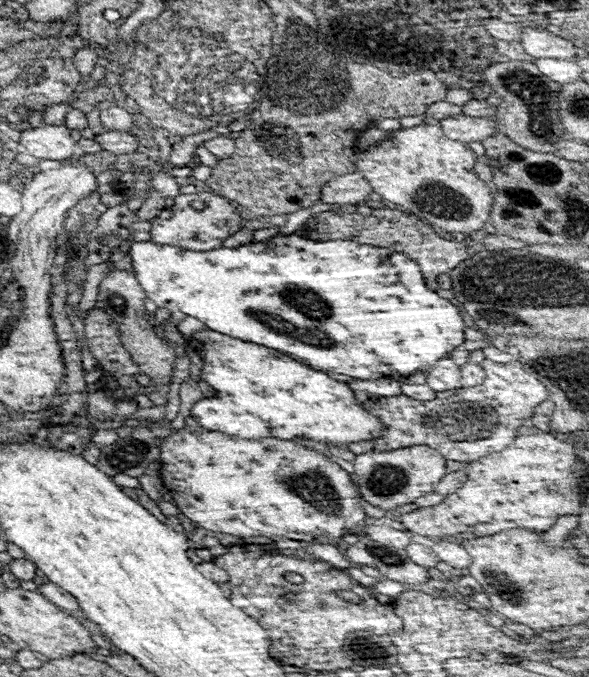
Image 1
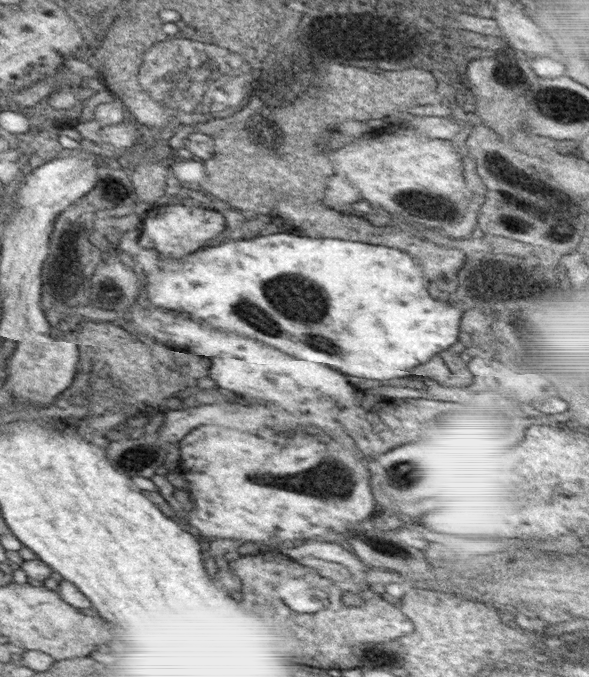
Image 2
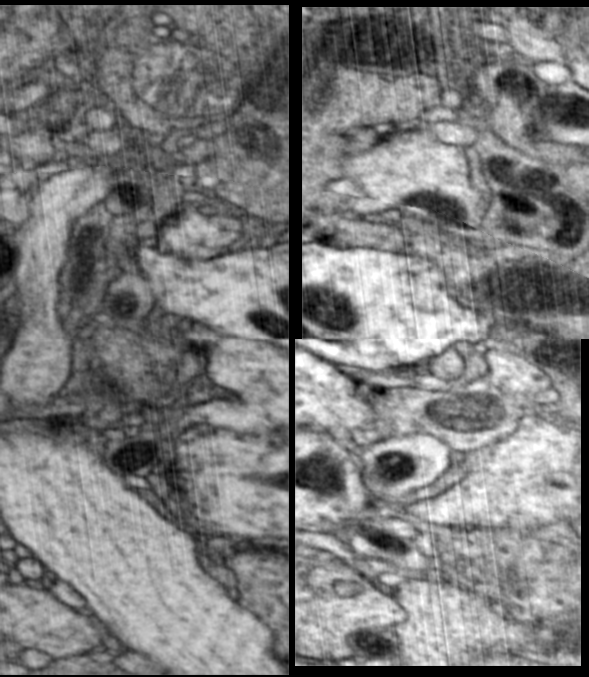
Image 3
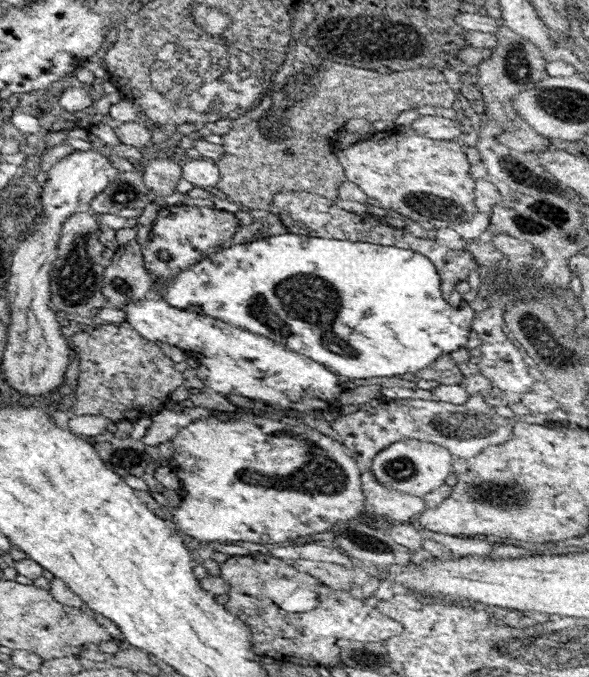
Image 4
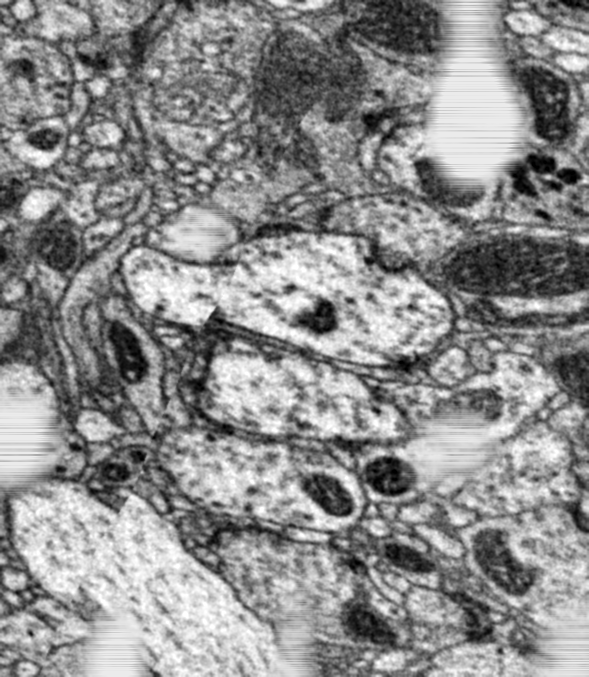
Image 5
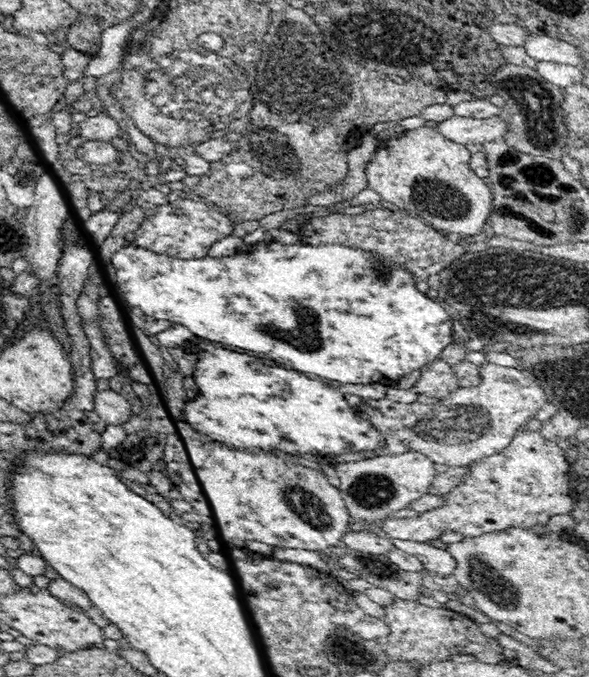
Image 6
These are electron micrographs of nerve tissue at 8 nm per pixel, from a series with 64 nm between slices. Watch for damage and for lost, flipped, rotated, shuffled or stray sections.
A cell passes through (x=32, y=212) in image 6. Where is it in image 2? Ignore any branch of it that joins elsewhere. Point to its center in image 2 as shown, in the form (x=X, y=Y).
(x=44, y=363)

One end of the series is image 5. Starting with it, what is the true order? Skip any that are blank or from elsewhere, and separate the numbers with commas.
5, 6, 1, 3, 2, 4

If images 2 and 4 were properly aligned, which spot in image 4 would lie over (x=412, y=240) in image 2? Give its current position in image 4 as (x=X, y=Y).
(x=423, y=241)

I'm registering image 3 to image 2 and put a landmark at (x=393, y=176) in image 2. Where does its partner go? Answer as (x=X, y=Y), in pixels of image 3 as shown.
(x=399, y=181)

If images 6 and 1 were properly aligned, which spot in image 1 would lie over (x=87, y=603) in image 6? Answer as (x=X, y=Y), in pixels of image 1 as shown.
(x=76, y=609)

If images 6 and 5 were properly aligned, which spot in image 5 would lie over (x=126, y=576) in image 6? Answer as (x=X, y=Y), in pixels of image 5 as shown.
(x=120, y=571)

